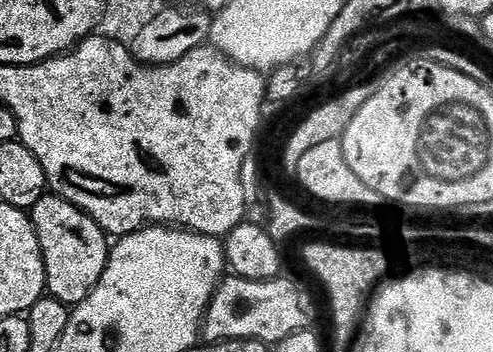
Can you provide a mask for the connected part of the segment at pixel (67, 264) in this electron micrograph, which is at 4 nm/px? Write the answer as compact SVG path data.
M44 195L29 210L35 225L47 276L46 292L68 307L80 305L107 269L109 237L93 218L63 197Z

